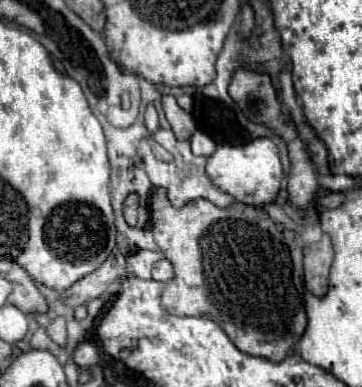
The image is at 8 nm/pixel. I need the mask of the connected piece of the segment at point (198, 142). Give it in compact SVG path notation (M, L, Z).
M200 130L192 134L190 144L192 144L192 152L200 154L200 156L210 156L216 150L216 142L208 134L204 134Z

